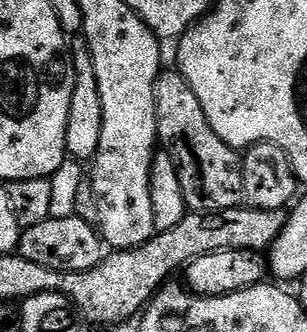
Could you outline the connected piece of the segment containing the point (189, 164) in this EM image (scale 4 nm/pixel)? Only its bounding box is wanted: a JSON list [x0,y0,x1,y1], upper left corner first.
[154,70,244,212]

